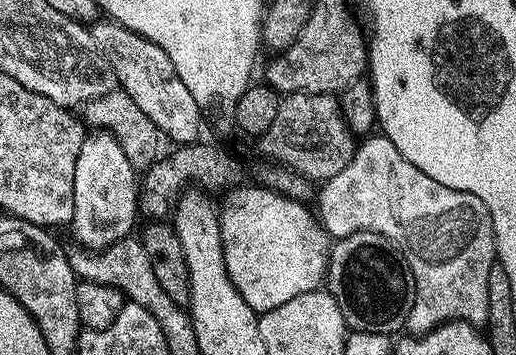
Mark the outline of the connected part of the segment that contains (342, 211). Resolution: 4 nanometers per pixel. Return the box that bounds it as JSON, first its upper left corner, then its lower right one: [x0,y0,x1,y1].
[316,134,496,334]

